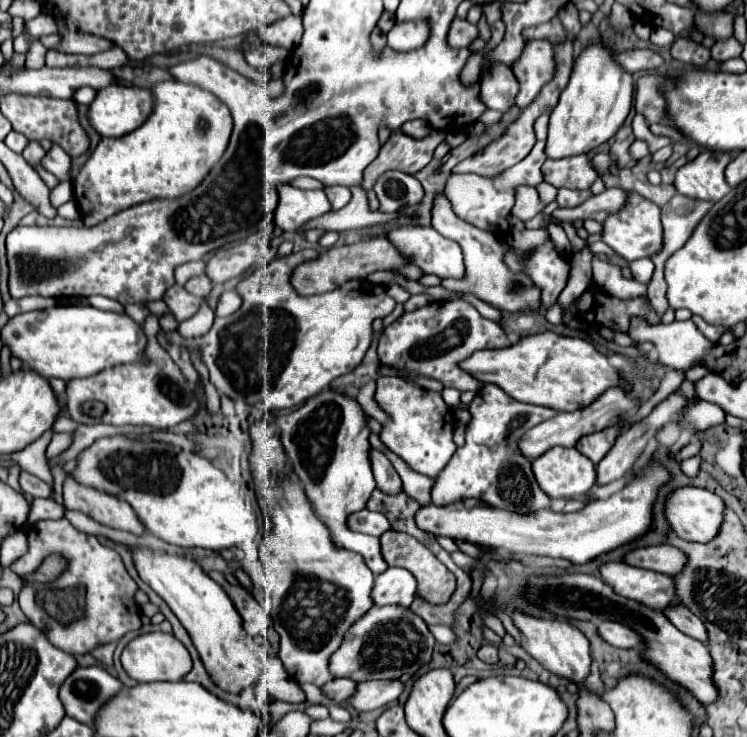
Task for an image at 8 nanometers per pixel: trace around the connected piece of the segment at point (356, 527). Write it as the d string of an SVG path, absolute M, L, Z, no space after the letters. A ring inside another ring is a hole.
M364 508L364 510L358 510L358 512L350 514L348 528L354 530L354 532L360 532L360 534L380 538L384 532L390 530L390 522L380 512L370 512L370 510Z

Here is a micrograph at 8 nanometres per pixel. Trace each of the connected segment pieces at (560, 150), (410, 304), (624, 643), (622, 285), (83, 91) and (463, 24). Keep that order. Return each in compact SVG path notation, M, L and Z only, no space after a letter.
M588 46L574 62L572 76L550 114L546 156L552 160L588 154L608 142L624 124L634 100L632 76L624 72L602 46Z
M418 294L418 296L412 296L406 304L404 304L404 312L414 312L414 310L418 310L418 308L422 308L422 306L426 306L430 302L430 298L426 296L426 294Z
M602 622L602 624L598 624L598 632L608 644L618 646L618 648L640 648L640 646L644 646L642 636L636 630L622 626L622 622Z
M598 256L592 258L592 270L598 286L612 296L620 300L630 300L630 298L646 298L646 286L638 284L634 280L626 280L620 272L620 268L612 262L602 262Z
M84 86L84 88L80 88L78 92L75 92L73 99L78 104L89 105L90 100L94 98L94 94L96 94L96 90L94 90L94 88L90 88L90 86Z
M454 18L452 26L450 26L450 32L448 32L448 42L450 42L450 46L454 46L454 48L466 48L466 46L470 46L476 38L478 38L478 26L470 24L468 20Z

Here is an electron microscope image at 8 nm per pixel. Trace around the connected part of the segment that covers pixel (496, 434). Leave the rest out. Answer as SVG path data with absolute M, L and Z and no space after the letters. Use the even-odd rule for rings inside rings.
M486 384L476 392L468 410L472 420L466 426L466 444L454 452L446 468L438 474L432 490L432 502L446 506L458 500L478 498L492 508L514 510L522 514L550 508L550 498L538 486L532 474L532 462L522 456L518 442L526 430L554 418L556 410L512 400L502 392L502 388L492 384Z

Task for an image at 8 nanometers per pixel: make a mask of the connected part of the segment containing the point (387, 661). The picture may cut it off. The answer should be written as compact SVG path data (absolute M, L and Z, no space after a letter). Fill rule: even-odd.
M374 606L346 634L342 646L330 658L330 672L336 678L352 678L356 682L376 678L414 676L432 660L434 636L428 624L404 606Z

